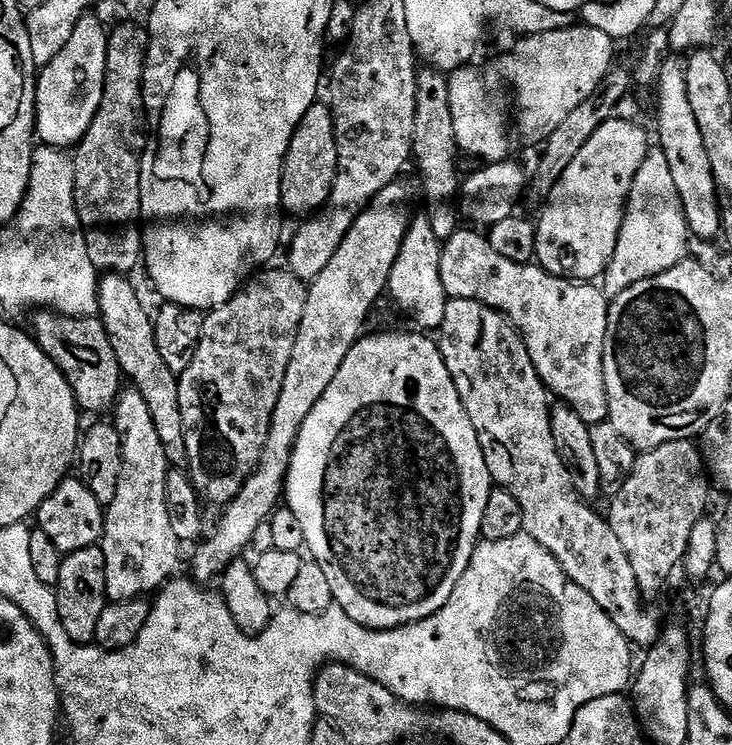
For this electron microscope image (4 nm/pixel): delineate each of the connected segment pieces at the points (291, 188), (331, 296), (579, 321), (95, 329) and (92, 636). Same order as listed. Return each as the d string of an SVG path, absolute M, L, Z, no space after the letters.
M323 102L314 103L310 110L306 110L302 122L298 122L298 130L294 130L290 150L286 150L280 199L283 211L293 212L299 218L307 218L319 212L330 198L339 169L336 127L331 107Z
M398 178L381 190L358 214L354 226L350 226L346 238L342 238L342 246L338 246L338 254L330 258L326 270L322 270L322 274L308 284L302 326L298 326L294 354L290 354L290 366L286 366L286 382L282 382L282 394L278 394L278 406L274 408L270 434L266 434L266 446L256 469L252 471L252 477L223 509L224 517L216 533L199 545L201 548L192 560L191 572L197 581L215 581L223 574L281 503L286 492L292 448L302 430L302 422L306 422L310 410L318 406L318 398L326 394L338 370L342 370L346 354L350 354L352 347L365 335L364 323L372 307L379 302L380 295L384 296L389 291L388 283L395 259L402 250L403 240L414 219L413 213L408 213L408 199L411 196L412 188L404 178Z
M461 230L455 232L449 240L443 243L443 252L441 254L441 278L445 287L445 292L449 298L454 300L473 300L474 302L482 302L486 306L493 308L495 312L501 312L503 316L508 318L513 328L524 338L524 344L528 347L530 358L534 362L534 370L538 370L538 378L543 382L545 388L557 401L563 402L571 406L574 414L578 414L578 418L582 418L582 422L588 425L597 424L608 419L608 395L606 394L606 378L604 377L603 358L604 358L604 336L607 334L608 324L608 307L609 297L605 296L603 291L595 283L577 282L574 280L566 280L563 276L555 276L550 274L539 264L533 262L531 264L519 264L518 262L510 262L510 258L502 258L502 254L494 254L494 246L490 246L487 235L476 232L467 232Z
M51 310L37 312L40 313L33 318L31 328L34 339L55 362L58 370L62 370L77 404L85 413L111 409L122 391L122 373L103 320L92 314L61 314Z
M100 546L69 552L61 559L58 582L54 589L58 602L58 614L66 634L75 644L91 645L96 639L98 618L110 601L106 594L106 558Z

